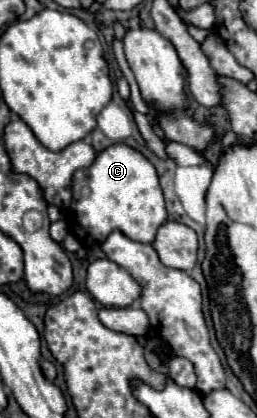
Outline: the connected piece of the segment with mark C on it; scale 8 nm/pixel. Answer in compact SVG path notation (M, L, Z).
M111 144L103 152L97 154L95 162L89 168L77 170L73 174L73 184L71 184L73 200L67 212L67 224L71 234L83 244L83 246L97 246L101 244L109 232L119 230L127 238L151 244L155 238L157 228L167 220L165 212L165 200L161 194L161 186L157 186L157 170L153 170L153 164L135 148L127 144Z

